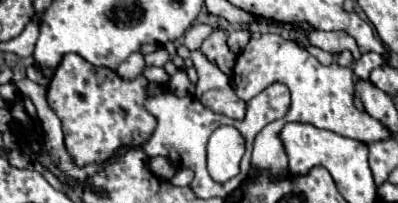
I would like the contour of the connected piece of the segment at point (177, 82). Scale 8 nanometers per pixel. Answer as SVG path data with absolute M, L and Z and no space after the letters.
M178 69L176 71L176 75L172 77L172 81L170 81L170 87L174 89L174 91L192 91L192 83L188 81L188 75L182 71L182 69Z

